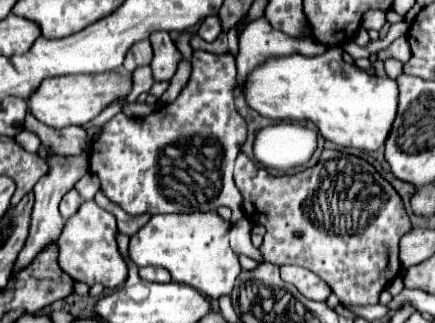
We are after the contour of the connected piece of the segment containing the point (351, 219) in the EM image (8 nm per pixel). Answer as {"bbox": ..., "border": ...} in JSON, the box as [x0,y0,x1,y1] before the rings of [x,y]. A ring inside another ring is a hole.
{"bbox":[235,149,411,305],"border":[[[325,149],[323,155],[321,155],[321,159],[319,159],[319,163],[317,163],[315,167],[311,167],[309,171],[305,169],[305,171],[301,171],[299,175],[271,177],[271,175],[265,173],[263,167],[259,169],[259,165],[255,165],[245,153],[239,153],[239,157],[237,157],[237,161],[235,161],[235,185],[237,185],[237,189],[239,189],[241,195],[243,195],[243,211],[245,211],[245,217],[247,217],[251,223],[261,223],[261,225],[267,229],[265,241],[263,241],[263,245],[261,245],[261,253],[263,253],[265,261],[269,261],[269,263],[273,263],[273,265],[279,265],[279,267],[281,267],[281,265],[299,265],[299,267],[305,267],[305,269],[317,273],[317,275],[331,287],[331,291],[339,297],[339,301],[341,301],[343,305],[377,305],[377,303],[379,303],[379,295],[381,295],[381,291],[385,289],[387,281],[391,281],[393,277],[399,275],[399,271],[401,271],[399,241],[401,241],[401,237],[403,237],[405,233],[411,231],[411,221],[409,221],[409,215],[407,215],[407,211],[405,211],[405,207],[403,207],[403,201],[401,201],[401,197],[397,195],[397,191],[395,191],[395,189],[375,171],[375,167],[371,167],[367,161],[363,161],[363,159],[359,159],[359,157],[353,157],[353,155],[345,155],[345,153],[341,153],[341,151],[329,151],[329,149]],[[295,231],[301,231],[303,237],[297,239],[297,237],[295,237]]]}

